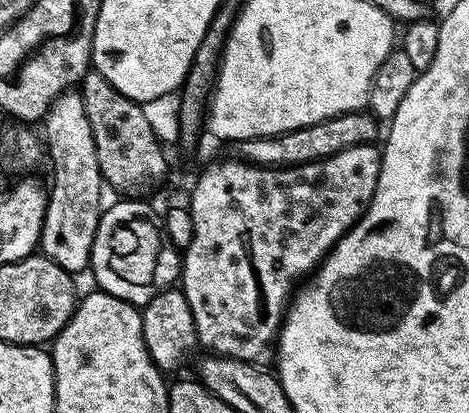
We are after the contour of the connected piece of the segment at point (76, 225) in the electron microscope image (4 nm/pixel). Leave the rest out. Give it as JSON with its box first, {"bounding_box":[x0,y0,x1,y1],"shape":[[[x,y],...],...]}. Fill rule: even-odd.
{"bounding_box":[38,89,106,276],"shape":[[[75,89],[60,94],[44,115],[43,126],[42,142],[50,162],[52,158],[52,186],[47,187],[48,203],[38,250],[59,268],[76,276],[79,270],[89,269],[94,236],[98,232],[102,213],[100,197],[106,191],[105,178],[100,174],[95,152],[94,132],[86,116],[82,94]]]}

